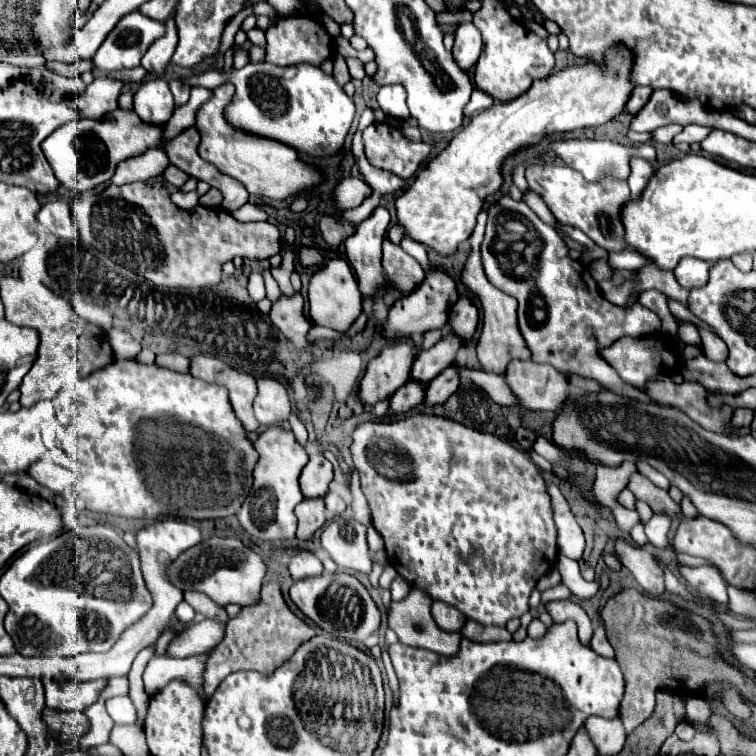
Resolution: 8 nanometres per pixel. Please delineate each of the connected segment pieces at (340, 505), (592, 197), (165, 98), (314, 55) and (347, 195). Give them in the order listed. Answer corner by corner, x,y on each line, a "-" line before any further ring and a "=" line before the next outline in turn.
327,493
327,497
323,497
325,499
325,505
327,505
327,511
331,513
331,515
341,515
343,511
345,511
345,501
337,495
337,493
=
531,165
525,171
529,189
535,191
549,207
557,223
571,225
589,235
599,247
605,251
623,251
627,243
623,241
623,223
621,209
627,205
629,185
625,181
607,179
603,183
587,183
575,169
571,167
553,167
553,165
=
163,77
147,79
135,93
135,113
147,123
165,125
173,109
173,95
=
259,1
255,3
255,13
259,15
267,15
271,19
269,29
265,31
267,37
267,53
265,53
265,61
267,63
275,63
275,65
297,65
297,63
309,63
319,67
325,59
329,59
335,51
333,45
333,37
325,31
323,23
309,17
309,15
291,15
291,17
283,17
279,15
267,1
=
345,177
335,189
335,199
337,199
339,209
345,211
345,209
359,207
363,203
363,199
367,199
371,193
373,193
373,189
363,179

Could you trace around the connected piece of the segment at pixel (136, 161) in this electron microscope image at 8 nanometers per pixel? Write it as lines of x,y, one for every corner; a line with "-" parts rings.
161,147
147,149
147,153
127,159
125,163
119,163
115,167
115,173
111,177
111,183
123,185
123,183
135,183
135,181
147,181
151,177
157,177
163,173
163,169
169,165
167,153

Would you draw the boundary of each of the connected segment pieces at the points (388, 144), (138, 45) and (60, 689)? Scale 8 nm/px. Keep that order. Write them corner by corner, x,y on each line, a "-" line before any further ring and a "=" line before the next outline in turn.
373,123
363,131
363,149
371,165
391,171
401,179
411,179
431,145
407,141
397,127
387,123
=
139,11
125,15
97,49
93,61
99,71
137,67
153,41
163,37
163,21
149,19
=
107,679
95,681
43,681
45,705
59,711
85,711
99,701
101,691
107,687

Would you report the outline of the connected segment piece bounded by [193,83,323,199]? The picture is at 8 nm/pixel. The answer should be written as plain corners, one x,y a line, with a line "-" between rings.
223,83
213,89
209,101
205,101
197,113
195,113
195,129
201,135
201,145
199,145
199,157
213,163
215,167
221,169
221,173
231,175
233,179
241,181
245,189
251,195
259,197
269,197
269,199
289,199
291,195
299,193
301,189
309,189
317,183
323,181
323,175
315,171
311,165
299,161
297,153
281,145
279,141
247,135
243,131
235,131
229,127
229,123
223,117
223,107
231,101
235,89
231,83

